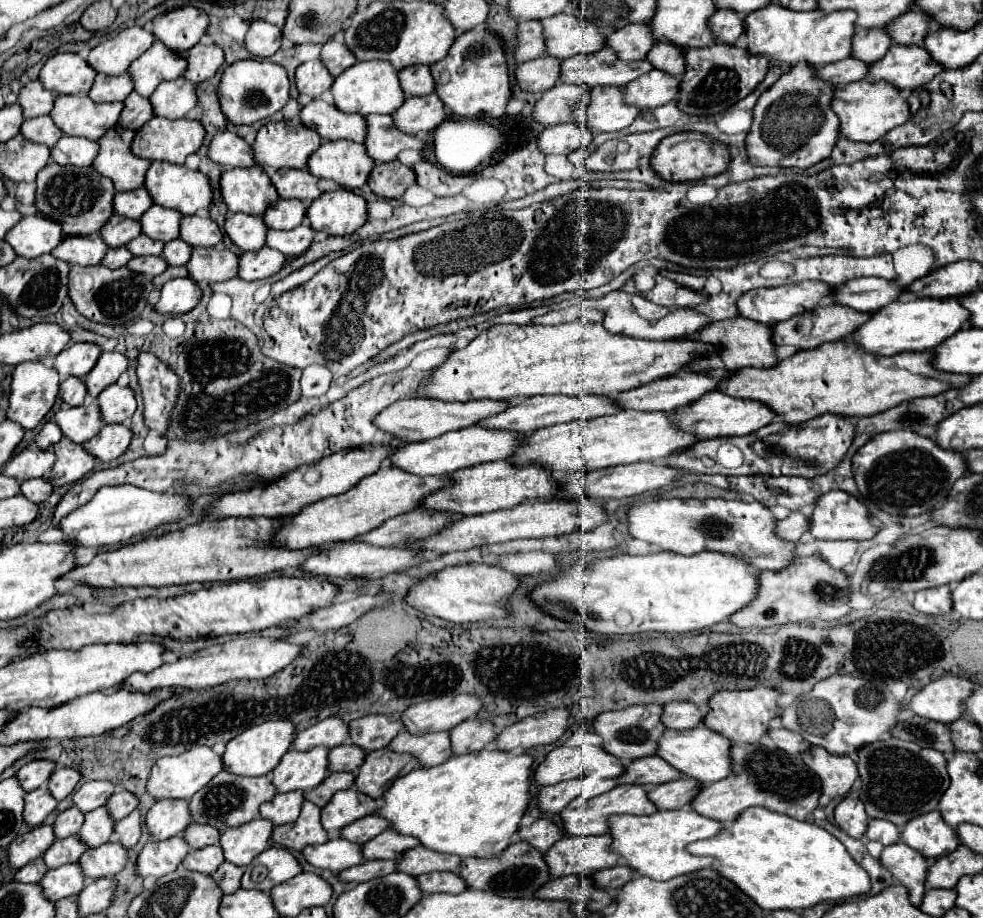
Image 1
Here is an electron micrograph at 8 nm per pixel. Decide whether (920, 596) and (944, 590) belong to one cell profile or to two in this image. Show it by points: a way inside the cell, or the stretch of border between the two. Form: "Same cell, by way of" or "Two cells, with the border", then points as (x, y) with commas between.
Same cell, by way of (920, 599), (925, 606)

